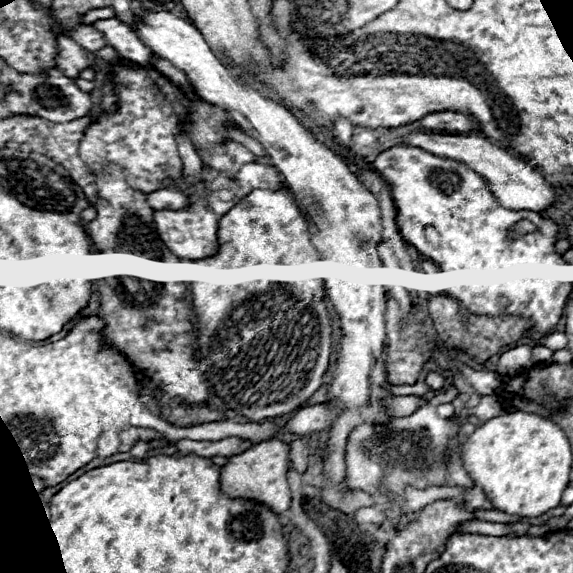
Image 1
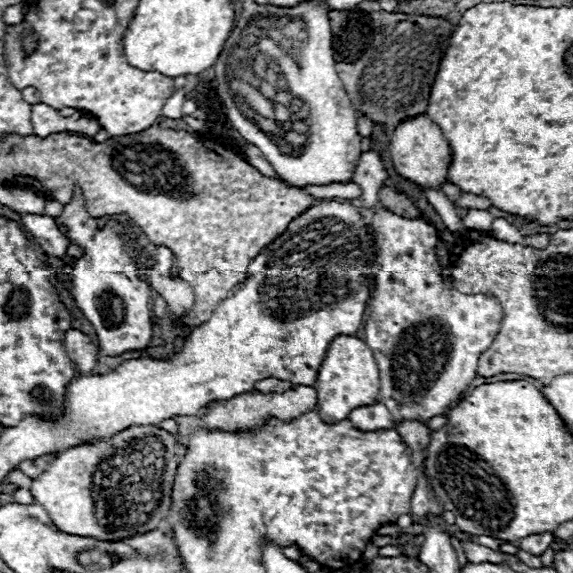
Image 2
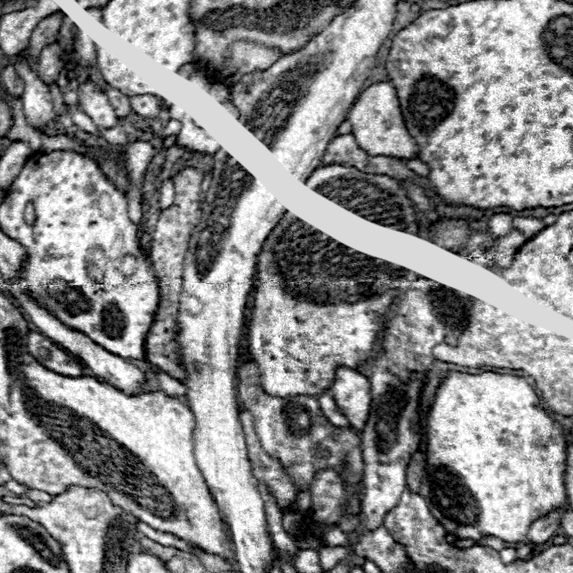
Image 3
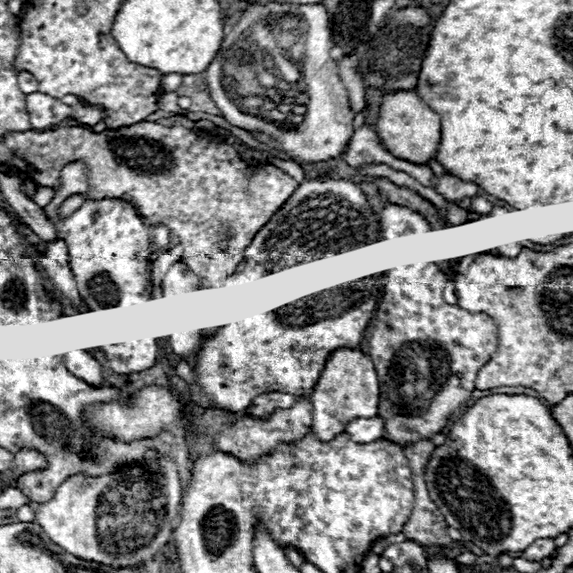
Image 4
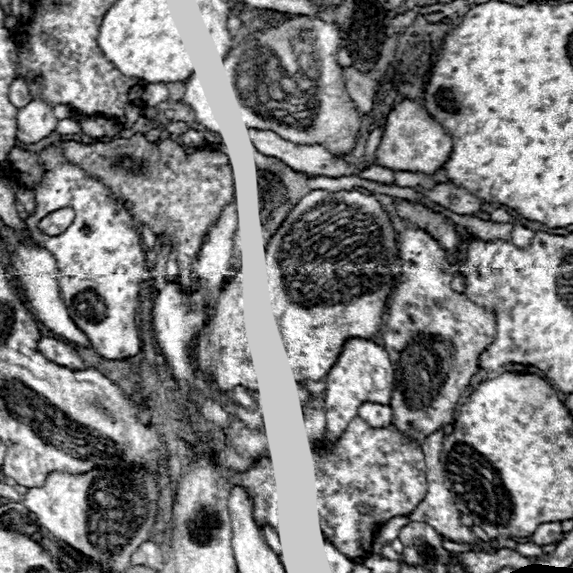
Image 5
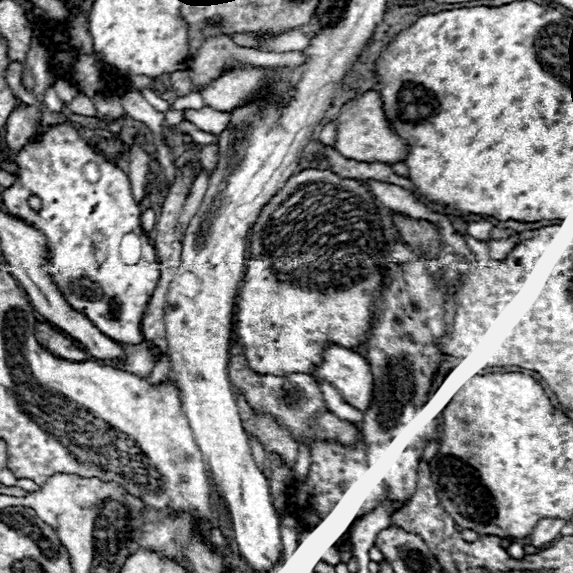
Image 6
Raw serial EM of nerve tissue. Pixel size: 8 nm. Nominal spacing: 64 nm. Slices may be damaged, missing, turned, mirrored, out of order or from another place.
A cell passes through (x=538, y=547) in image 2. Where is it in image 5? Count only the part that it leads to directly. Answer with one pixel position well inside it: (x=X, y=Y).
(x=549, y=533)

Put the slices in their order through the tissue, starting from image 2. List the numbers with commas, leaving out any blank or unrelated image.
2, 4, 5, 1, 6, 3

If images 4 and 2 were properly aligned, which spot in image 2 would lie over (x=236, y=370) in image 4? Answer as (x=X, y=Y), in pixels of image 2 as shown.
(x=233, y=354)

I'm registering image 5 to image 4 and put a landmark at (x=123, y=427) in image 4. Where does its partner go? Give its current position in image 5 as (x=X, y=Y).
(x=105, y=413)

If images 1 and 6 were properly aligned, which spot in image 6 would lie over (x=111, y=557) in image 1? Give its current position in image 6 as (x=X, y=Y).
(x=559, y=136)

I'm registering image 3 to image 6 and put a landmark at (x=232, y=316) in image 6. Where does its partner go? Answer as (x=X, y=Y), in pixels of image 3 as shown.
(x=239, y=339)

